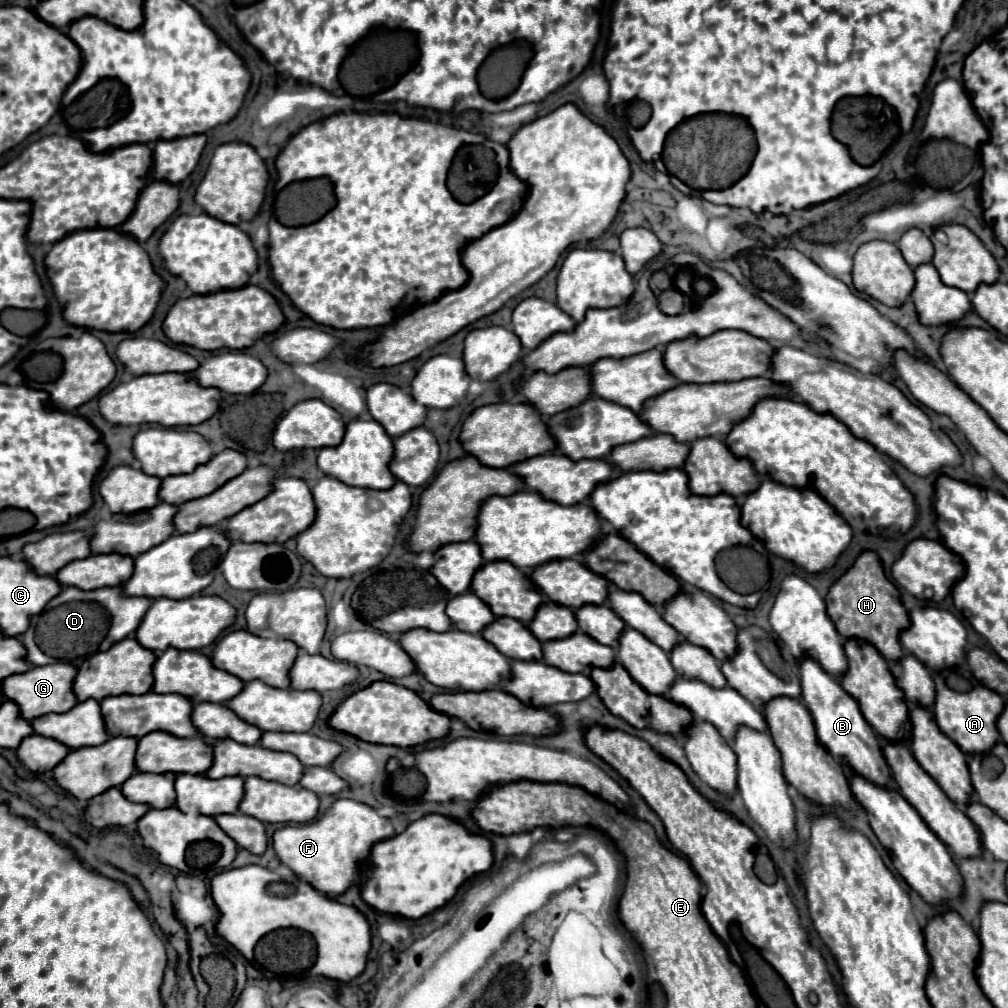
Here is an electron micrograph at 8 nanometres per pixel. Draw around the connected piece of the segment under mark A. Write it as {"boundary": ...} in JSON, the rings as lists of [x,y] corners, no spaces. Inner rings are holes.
{"boundary":[[[944,673],[935,674],[935,690],[933,714],[945,736],[949,736],[955,744],[959,744],[959,748],[967,754],[985,752],[987,748],[995,746],[995,742],[999,738],[995,720],[997,720],[999,712],[1003,710],[1003,698],[997,692],[993,692],[985,686],[977,686],[971,692],[963,692],[963,694],[955,692],[947,686]]]}

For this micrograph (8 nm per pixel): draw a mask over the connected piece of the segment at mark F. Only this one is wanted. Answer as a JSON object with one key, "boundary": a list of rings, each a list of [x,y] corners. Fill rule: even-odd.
{"boundary":[[[341,798],[341,800],[335,800],[333,806],[321,818],[317,818],[313,822],[299,824],[299,826],[283,826],[283,828],[275,830],[273,850],[275,850],[277,858],[281,860],[281,864],[291,868],[299,878],[309,882],[315,890],[319,890],[323,894],[343,894],[349,888],[349,884],[359,876],[359,866],[365,864],[365,860],[369,858],[369,850],[373,848],[373,844],[381,842],[385,838],[391,838],[393,834],[395,834],[395,830],[393,830],[393,824],[389,818],[379,816],[367,804]]]}

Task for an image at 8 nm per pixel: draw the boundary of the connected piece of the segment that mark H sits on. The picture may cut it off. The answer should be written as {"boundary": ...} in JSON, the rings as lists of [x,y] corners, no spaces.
{"boundary":[[[865,550],[857,556],[855,564],[829,588],[829,592],[825,596],[825,604],[827,604],[827,614],[831,616],[835,628],[841,636],[845,636],[845,638],[863,638],[869,644],[873,644],[887,660],[899,660],[899,656],[903,654],[903,648],[899,644],[899,632],[909,626],[909,616],[907,616],[907,610],[901,604],[899,590],[885,578],[883,566],[881,566],[879,556],[875,552]]]}

